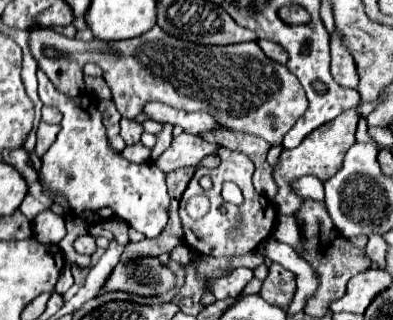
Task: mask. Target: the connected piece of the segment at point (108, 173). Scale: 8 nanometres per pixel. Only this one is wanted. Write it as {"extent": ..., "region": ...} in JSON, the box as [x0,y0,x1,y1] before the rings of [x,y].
{"extent":[36,69,170,237],"region":[[[42,69],[36,73],[38,93],[44,105],[60,109],[62,123],[54,145],[42,157],[42,183],[44,191],[60,191],[72,205],[72,213],[86,223],[98,223],[116,215],[146,237],[158,237],[168,223],[170,197],[164,183],[164,173],[154,163],[130,163],[110,147],[104,135],[102,113],[96,99],[88,93],[68,97],[60,93]]]}

